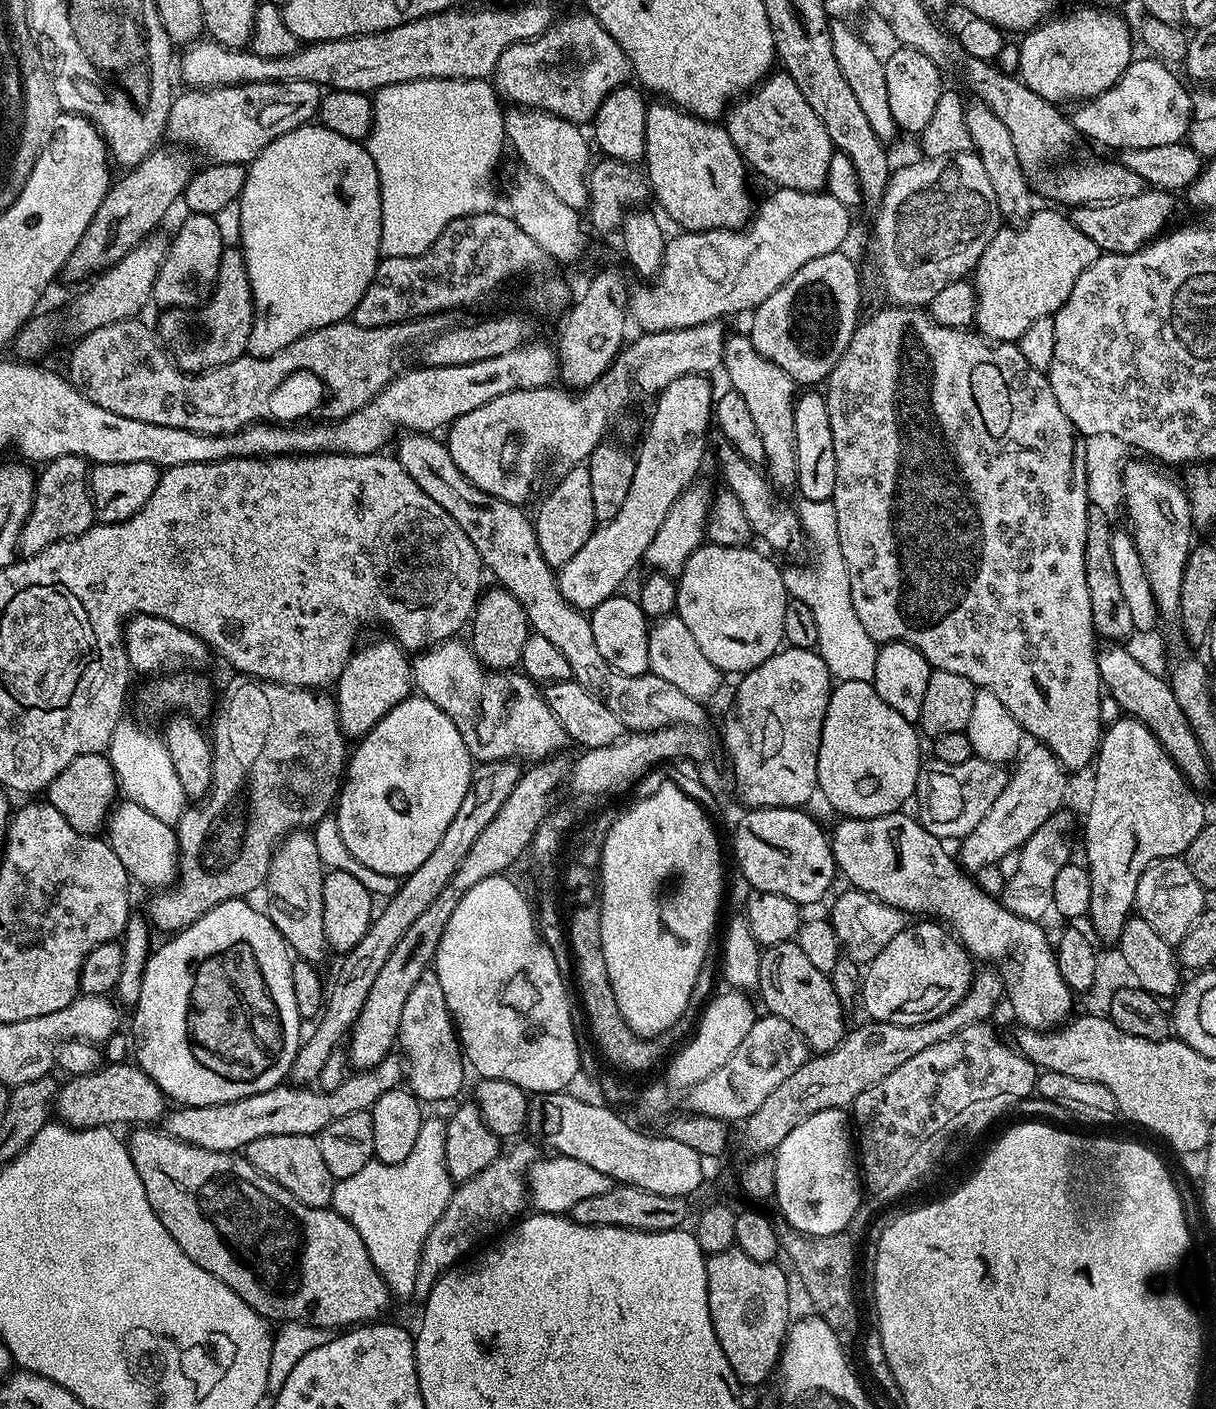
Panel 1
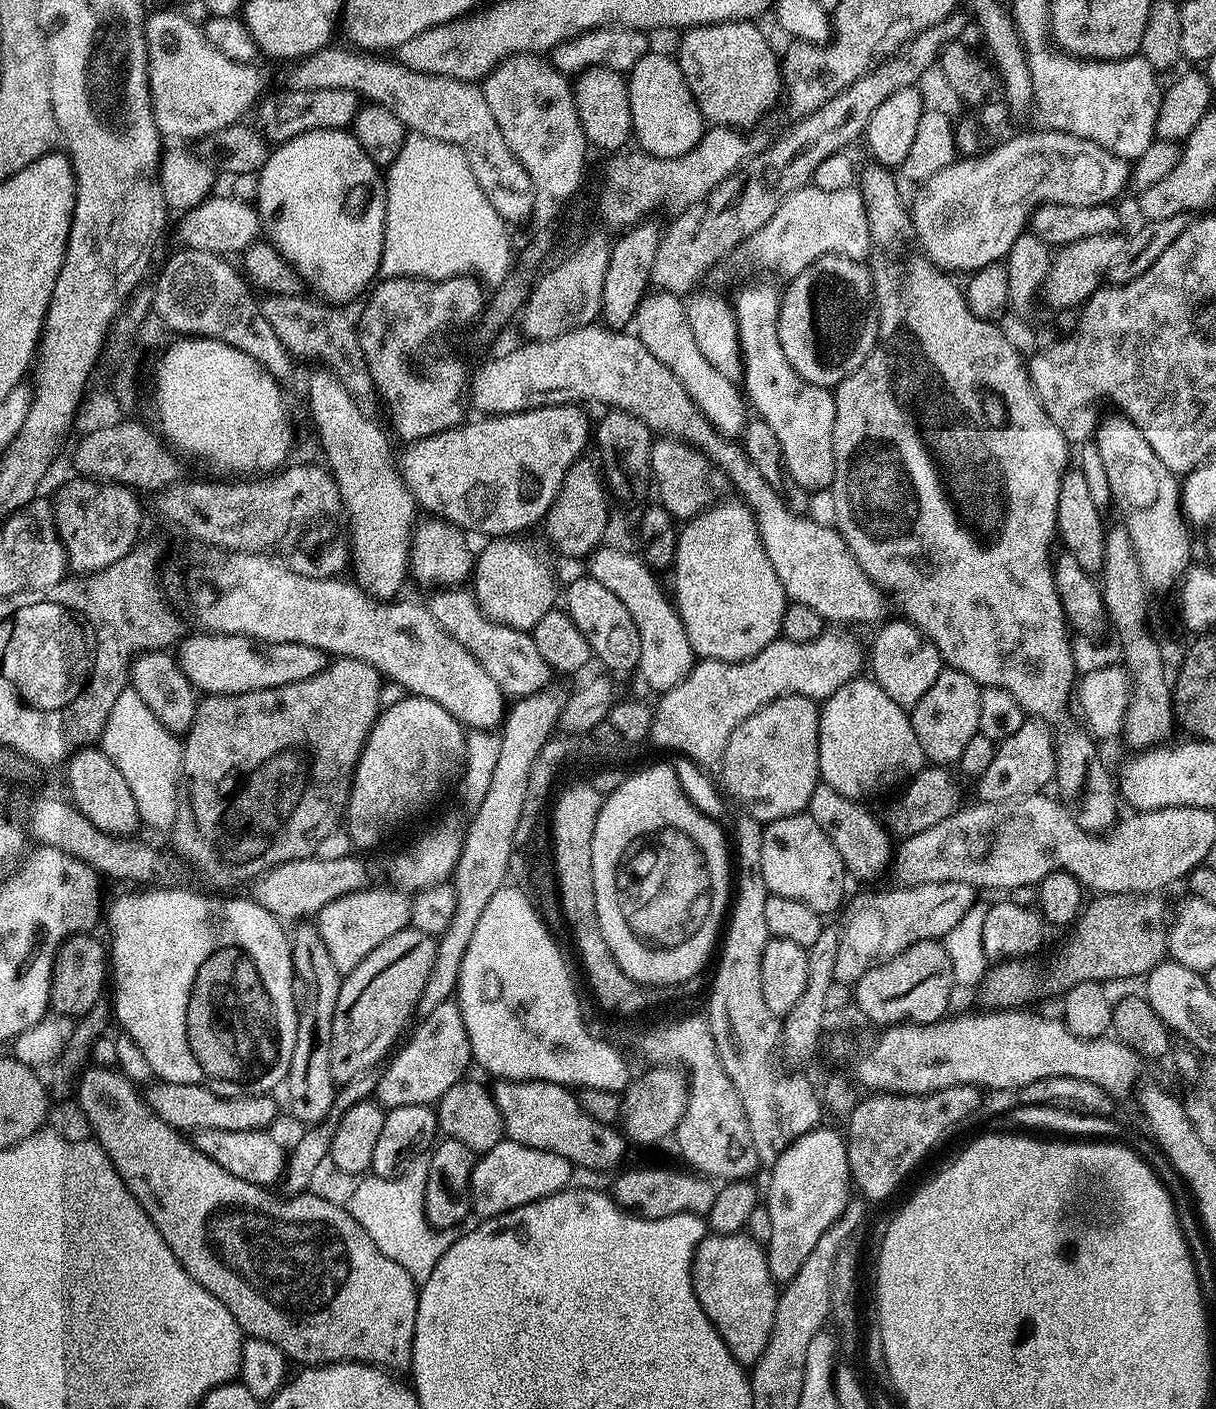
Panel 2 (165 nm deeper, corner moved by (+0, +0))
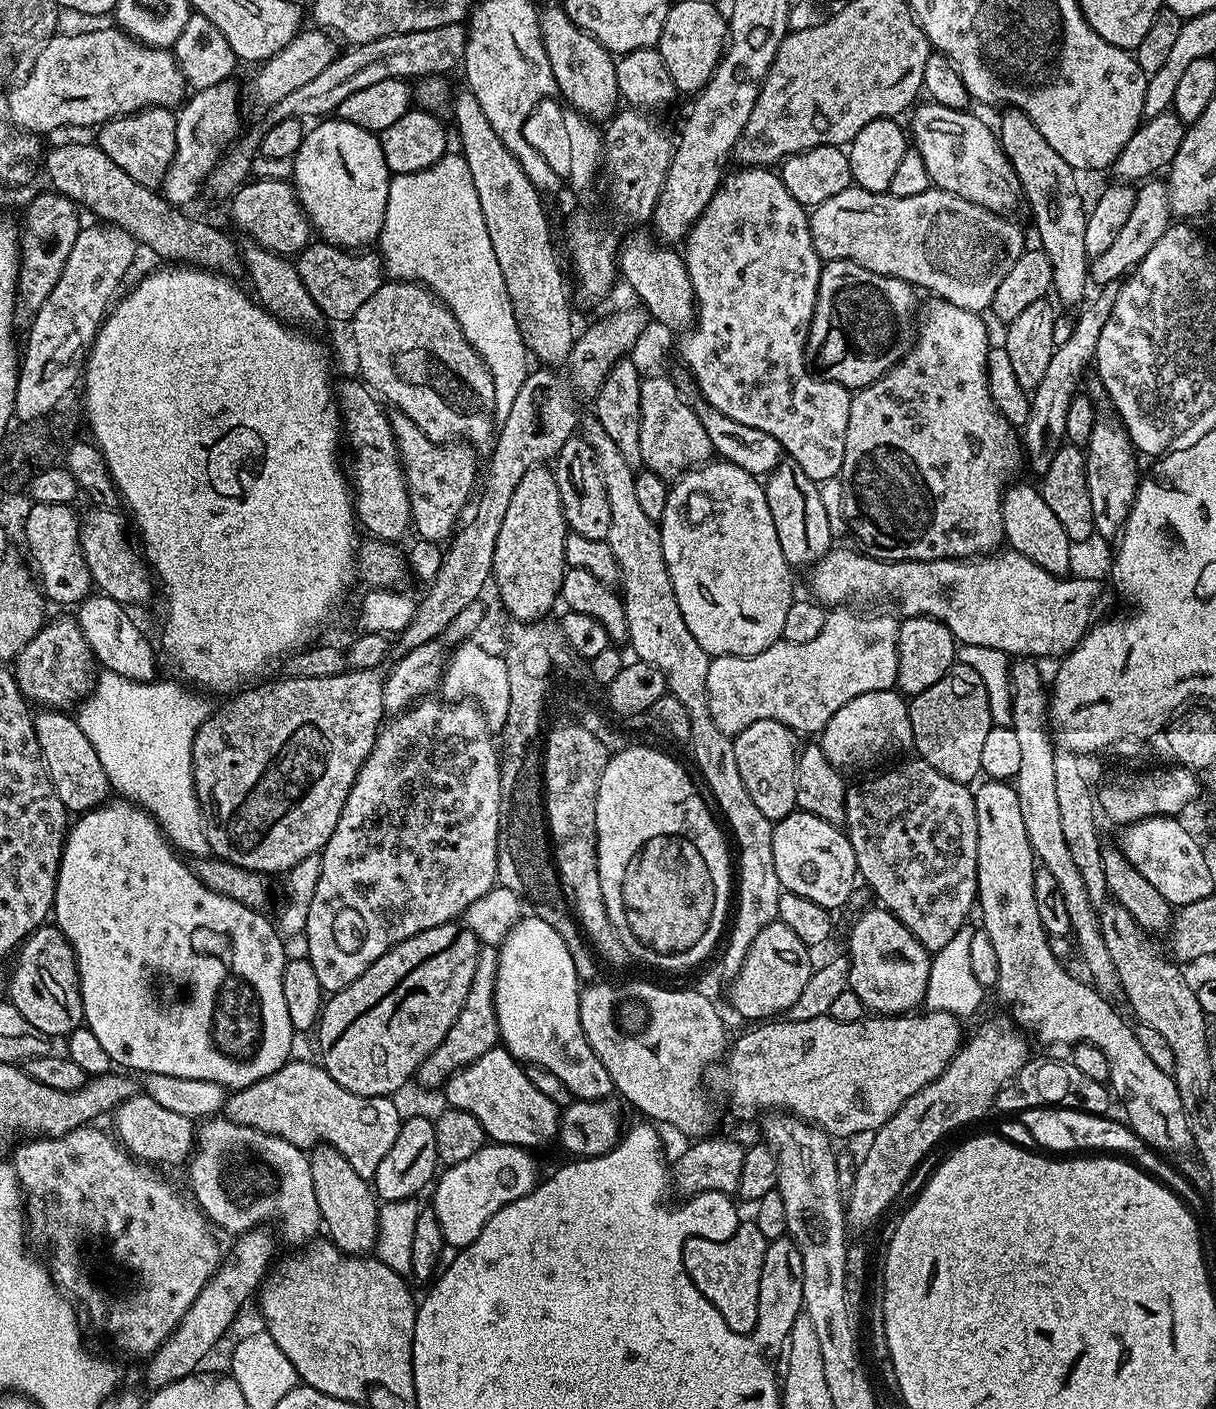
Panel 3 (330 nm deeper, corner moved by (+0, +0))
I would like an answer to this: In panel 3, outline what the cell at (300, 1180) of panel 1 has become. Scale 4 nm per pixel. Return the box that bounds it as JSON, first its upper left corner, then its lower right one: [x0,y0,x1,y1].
[114,1094,198,1166]

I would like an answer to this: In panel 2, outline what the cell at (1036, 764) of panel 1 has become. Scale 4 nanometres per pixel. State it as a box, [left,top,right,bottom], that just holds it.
[835,882,977,985]

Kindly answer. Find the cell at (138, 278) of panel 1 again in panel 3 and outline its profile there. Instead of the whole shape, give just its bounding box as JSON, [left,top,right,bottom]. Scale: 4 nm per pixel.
[231,179,314,257]

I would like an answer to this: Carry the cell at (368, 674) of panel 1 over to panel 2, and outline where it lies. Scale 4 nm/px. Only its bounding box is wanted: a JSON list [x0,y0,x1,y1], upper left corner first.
[308,368,418,602]

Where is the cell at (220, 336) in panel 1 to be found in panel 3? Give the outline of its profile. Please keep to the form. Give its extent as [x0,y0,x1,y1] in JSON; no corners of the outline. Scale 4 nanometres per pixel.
[294,242,386,321]

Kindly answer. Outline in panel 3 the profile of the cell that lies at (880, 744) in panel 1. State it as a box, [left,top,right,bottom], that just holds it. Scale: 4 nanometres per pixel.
[818,691,912,770]

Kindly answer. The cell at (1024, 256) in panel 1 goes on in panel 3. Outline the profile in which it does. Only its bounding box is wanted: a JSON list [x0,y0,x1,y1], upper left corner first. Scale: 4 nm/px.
[1090,178,1170,286]

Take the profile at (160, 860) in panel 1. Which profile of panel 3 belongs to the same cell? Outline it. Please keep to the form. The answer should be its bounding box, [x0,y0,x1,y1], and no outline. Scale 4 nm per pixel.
[35,710,110,814]

